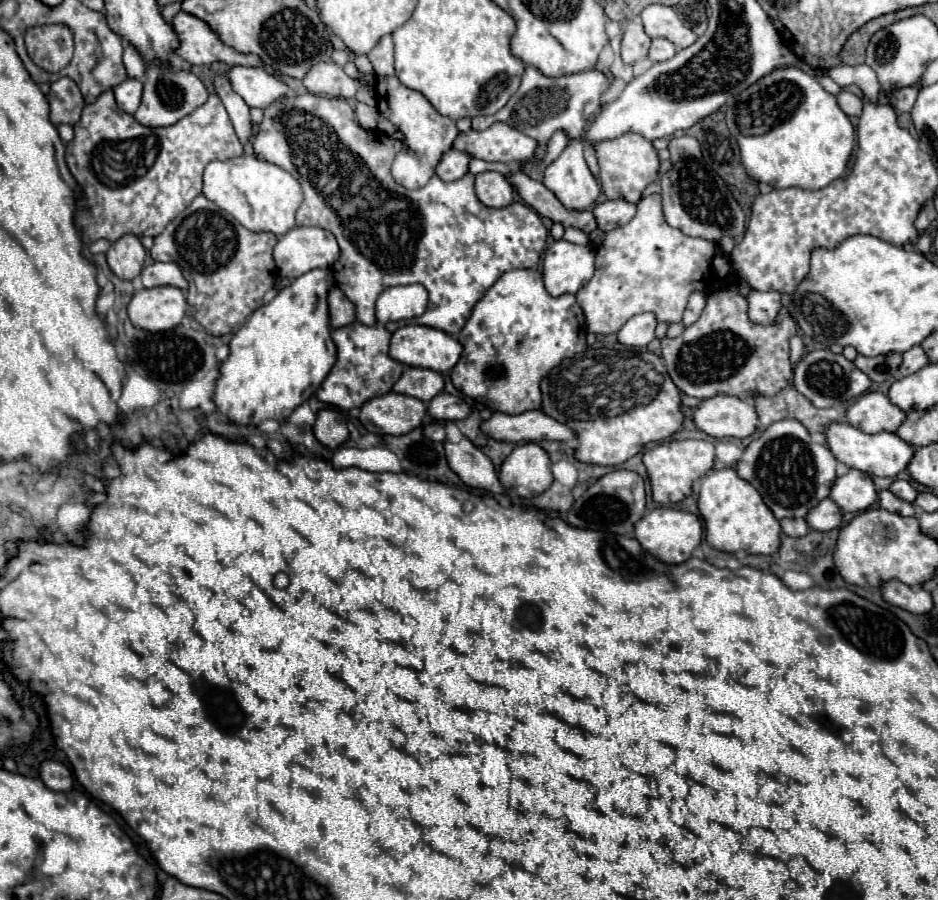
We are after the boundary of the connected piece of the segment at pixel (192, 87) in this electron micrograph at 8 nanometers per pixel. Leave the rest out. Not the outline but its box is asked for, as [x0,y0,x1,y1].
[134,61,208,127]

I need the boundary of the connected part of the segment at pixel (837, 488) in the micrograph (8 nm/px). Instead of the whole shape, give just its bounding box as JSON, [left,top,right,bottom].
[828,469,878,513]

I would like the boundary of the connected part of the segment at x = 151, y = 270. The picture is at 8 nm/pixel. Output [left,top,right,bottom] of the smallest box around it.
[140,263,188,291]

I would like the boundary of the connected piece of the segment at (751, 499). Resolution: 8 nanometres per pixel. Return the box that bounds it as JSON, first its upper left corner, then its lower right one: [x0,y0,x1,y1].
[698,469,782,555]

